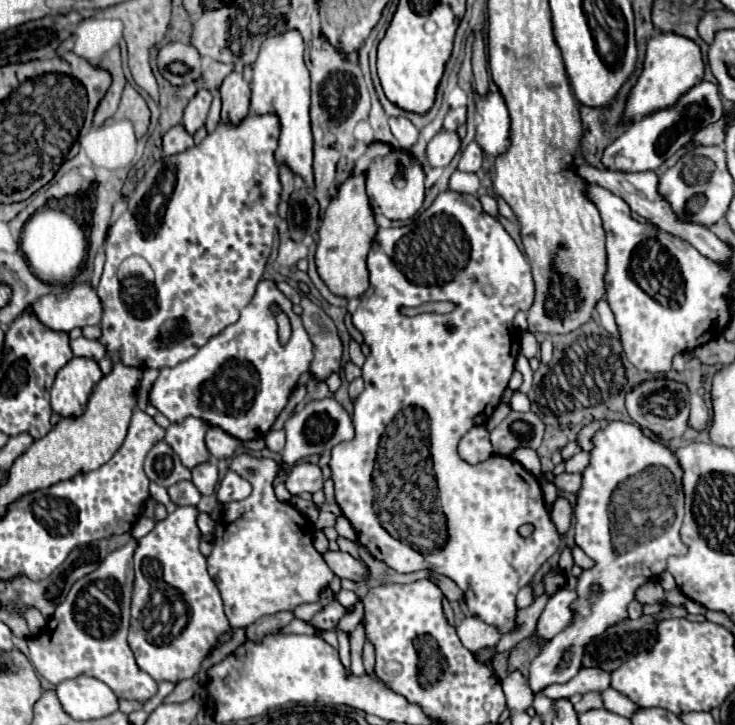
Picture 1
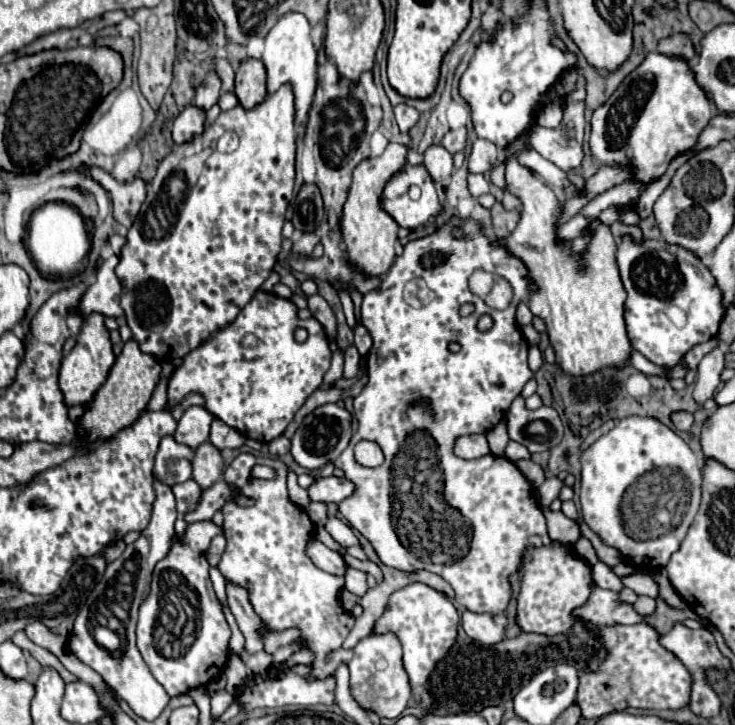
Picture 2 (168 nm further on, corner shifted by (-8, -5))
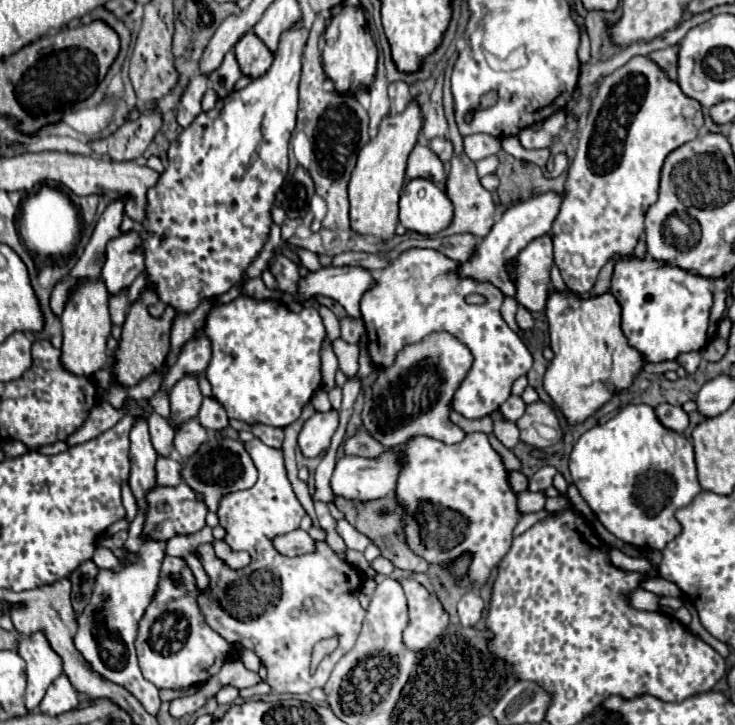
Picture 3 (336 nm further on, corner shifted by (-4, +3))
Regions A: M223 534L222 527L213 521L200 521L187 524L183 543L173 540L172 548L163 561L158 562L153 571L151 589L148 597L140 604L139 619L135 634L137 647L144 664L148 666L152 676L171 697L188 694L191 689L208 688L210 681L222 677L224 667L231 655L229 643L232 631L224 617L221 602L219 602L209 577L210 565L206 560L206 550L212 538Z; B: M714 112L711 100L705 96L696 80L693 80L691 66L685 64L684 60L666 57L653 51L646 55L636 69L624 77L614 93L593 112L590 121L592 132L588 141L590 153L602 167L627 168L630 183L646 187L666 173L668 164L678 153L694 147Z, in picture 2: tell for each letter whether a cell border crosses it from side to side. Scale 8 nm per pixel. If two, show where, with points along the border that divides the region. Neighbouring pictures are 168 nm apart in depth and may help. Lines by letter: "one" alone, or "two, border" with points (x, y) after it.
A: one
B: one

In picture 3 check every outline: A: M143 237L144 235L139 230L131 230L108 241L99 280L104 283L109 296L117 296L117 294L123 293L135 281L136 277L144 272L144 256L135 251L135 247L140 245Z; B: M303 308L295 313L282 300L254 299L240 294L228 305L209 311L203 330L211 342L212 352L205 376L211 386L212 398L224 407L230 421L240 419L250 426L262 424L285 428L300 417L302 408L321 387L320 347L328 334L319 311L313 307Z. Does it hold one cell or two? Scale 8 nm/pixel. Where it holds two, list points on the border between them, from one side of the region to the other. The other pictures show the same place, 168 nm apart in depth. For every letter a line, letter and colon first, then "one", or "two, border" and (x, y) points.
A: one
B: one

